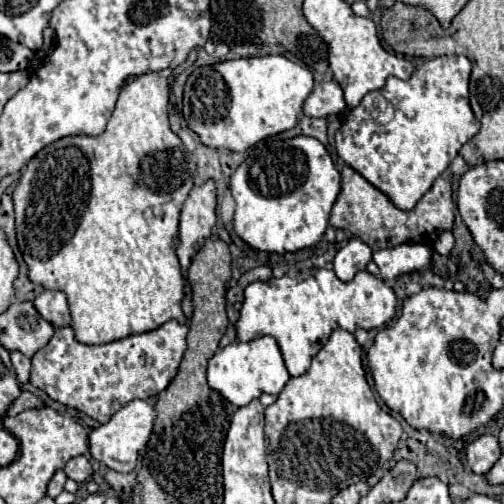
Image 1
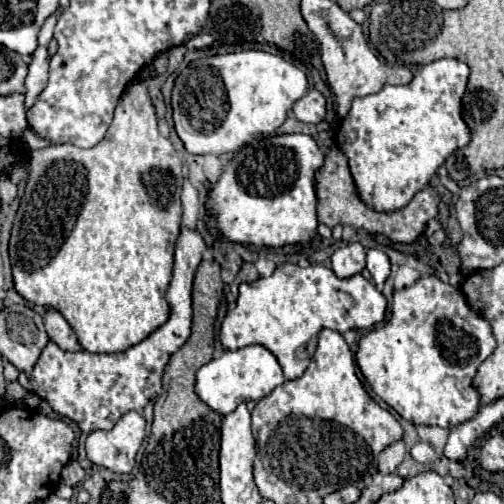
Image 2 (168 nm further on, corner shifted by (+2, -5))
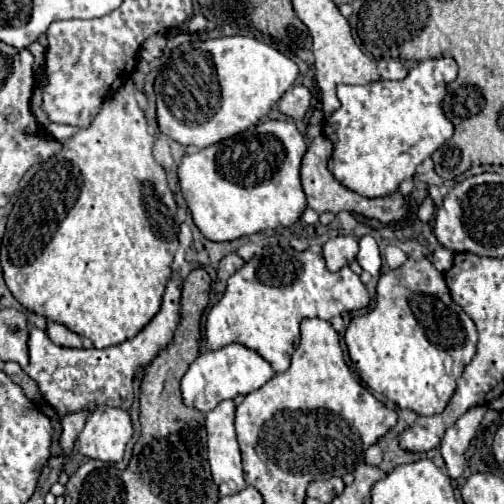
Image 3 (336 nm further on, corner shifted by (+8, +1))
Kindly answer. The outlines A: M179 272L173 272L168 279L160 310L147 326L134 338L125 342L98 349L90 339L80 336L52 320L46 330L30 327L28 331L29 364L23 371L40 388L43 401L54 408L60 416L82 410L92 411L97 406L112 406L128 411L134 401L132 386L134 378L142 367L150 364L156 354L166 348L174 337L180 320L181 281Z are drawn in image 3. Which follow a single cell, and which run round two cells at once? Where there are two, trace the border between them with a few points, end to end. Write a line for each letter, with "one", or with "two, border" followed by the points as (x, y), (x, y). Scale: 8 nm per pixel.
A: two, border (45, 330), (47, 335), (58, 345), (77, 348), (92, 347)

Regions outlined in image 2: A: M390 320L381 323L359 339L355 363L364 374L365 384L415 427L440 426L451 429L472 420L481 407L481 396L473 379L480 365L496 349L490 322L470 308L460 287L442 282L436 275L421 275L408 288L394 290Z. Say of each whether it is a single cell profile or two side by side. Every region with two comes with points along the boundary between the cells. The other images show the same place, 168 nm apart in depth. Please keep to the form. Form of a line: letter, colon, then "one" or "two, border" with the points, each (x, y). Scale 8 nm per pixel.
A: one

